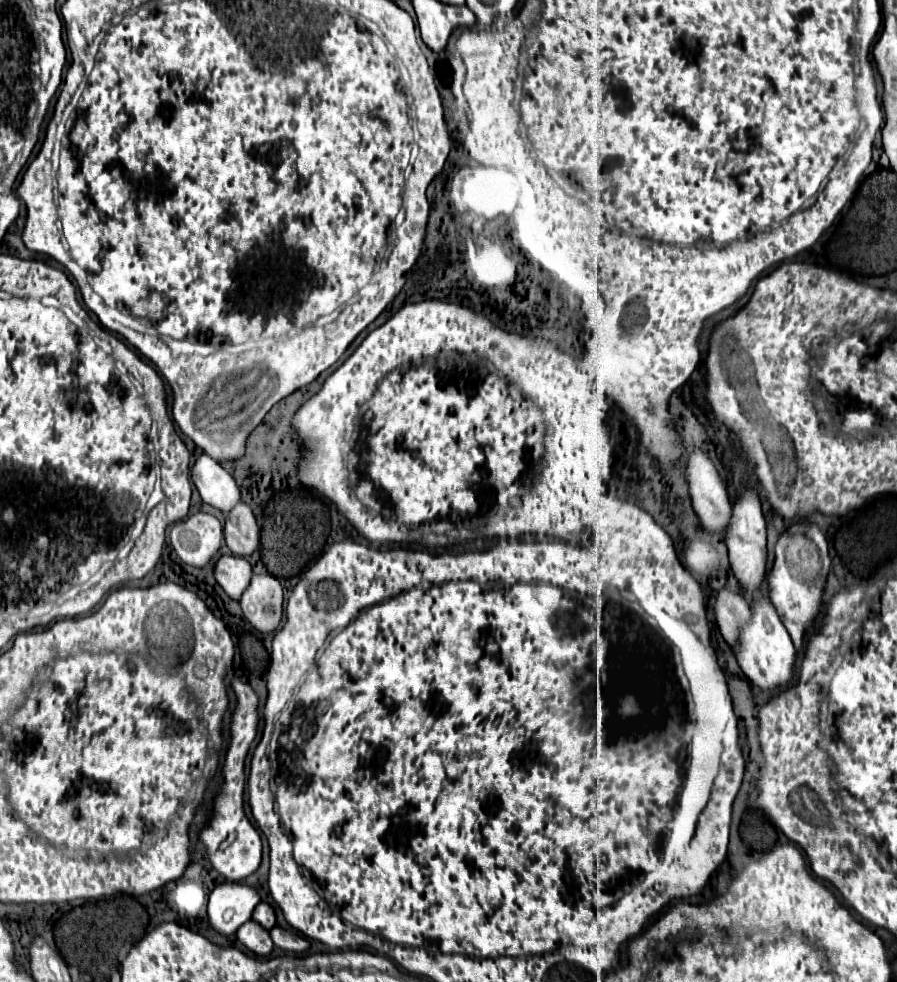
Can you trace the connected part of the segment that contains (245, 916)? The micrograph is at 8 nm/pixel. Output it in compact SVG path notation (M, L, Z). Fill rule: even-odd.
M222 882L210 894L210 924L220 934L230 936L252 918L252 912L258 902L260 894L252 886L240 882Z

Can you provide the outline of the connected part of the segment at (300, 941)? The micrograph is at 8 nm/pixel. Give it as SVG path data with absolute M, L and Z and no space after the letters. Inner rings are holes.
M272 928L270 930L270 936L274 940L274 944L282 950L288 950L288 952L306 952L310 942L306 936L302 936L300 932L292 932L292 930L284 930L284 928Z

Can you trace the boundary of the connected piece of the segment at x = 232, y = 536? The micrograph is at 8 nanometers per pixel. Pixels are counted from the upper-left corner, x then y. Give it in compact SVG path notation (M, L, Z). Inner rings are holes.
M240 502L226 514L226 544L236 556L250 556L260 548L260 528L252 510Z

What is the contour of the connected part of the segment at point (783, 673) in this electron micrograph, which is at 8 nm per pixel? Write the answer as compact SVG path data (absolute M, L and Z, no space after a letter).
M762 598L762 600L752 604L752 618L742 628L736 658L738 658L738 664L740 664L742 672L746 674L746 678L762 690L780 688L794 678L796 650L794 650L794 644L790 640L790 634L784 630L784 624L780 622L770 600Z

